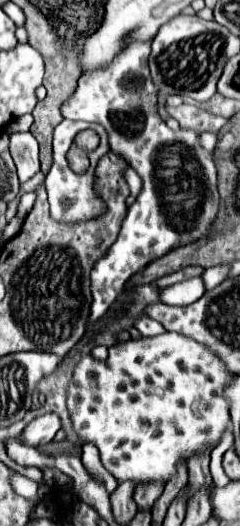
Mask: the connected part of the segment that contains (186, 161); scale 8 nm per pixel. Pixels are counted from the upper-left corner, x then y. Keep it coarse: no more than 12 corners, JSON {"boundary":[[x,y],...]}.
{"boundary":[[150,42],[86,72],[64,118],[102,124],[142,192],[92,270],[90,324],[218,214],[212,152],[158,116]]}

